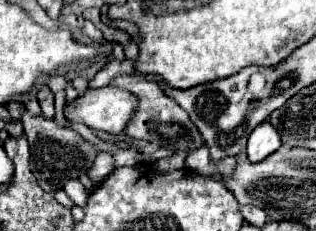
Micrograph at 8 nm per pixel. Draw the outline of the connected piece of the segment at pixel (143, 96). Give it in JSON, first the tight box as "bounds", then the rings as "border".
{"bounds":[110,76,204,172],"border":[[[118,76],[116,80],[110,82],[112,86],[118,86],[118,88],[126,88],[128,92],[136,94],[140,98],[140,106],[134,114],[134,118],[130,120],[128,128],[126,128],[126,134],[130,138],[136,138],[136,140],[148,140],[148,142],[158,142],[160,146],[164,148],[174,148],[176,152],[168,158],[162,158],[154,164],[154,168],[158,172],[170,172],[170,170],[178,170],[178,168],[184,168],[184,158],[188,152],[200,148],[204,144],[204,140],[200,138],[200,132],[196,130],[196,126],[192,124],[192,120],[188,118],[186,110],[180,108],[180,104],[172,98],[168,98],[162,88],[154,82],[154,80],[148,80],[148,78],[142,78],[142,76]]]}

